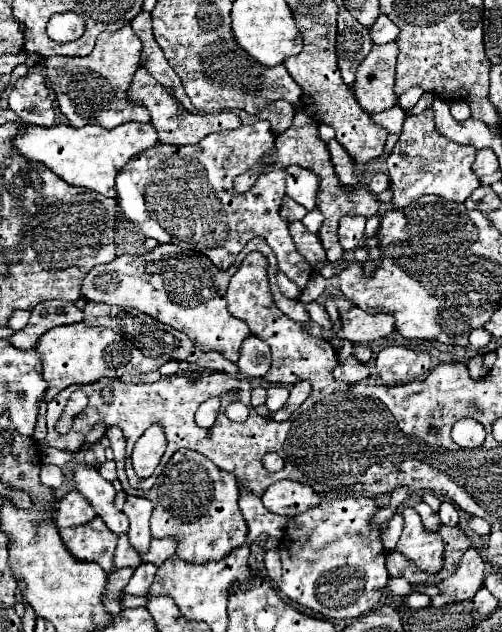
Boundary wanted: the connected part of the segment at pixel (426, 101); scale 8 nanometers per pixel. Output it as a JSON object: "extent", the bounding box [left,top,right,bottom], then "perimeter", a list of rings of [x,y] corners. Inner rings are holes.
{"extent":[405,92,434,116],"perimeter":[[[424,92],[418,103],[414,106],[414,108],[405,112],[406,116],[420,114],[421,112],[423,112],[423,110],[430,108],[433,104],[433,101],[434,96],[432,94]]]}

